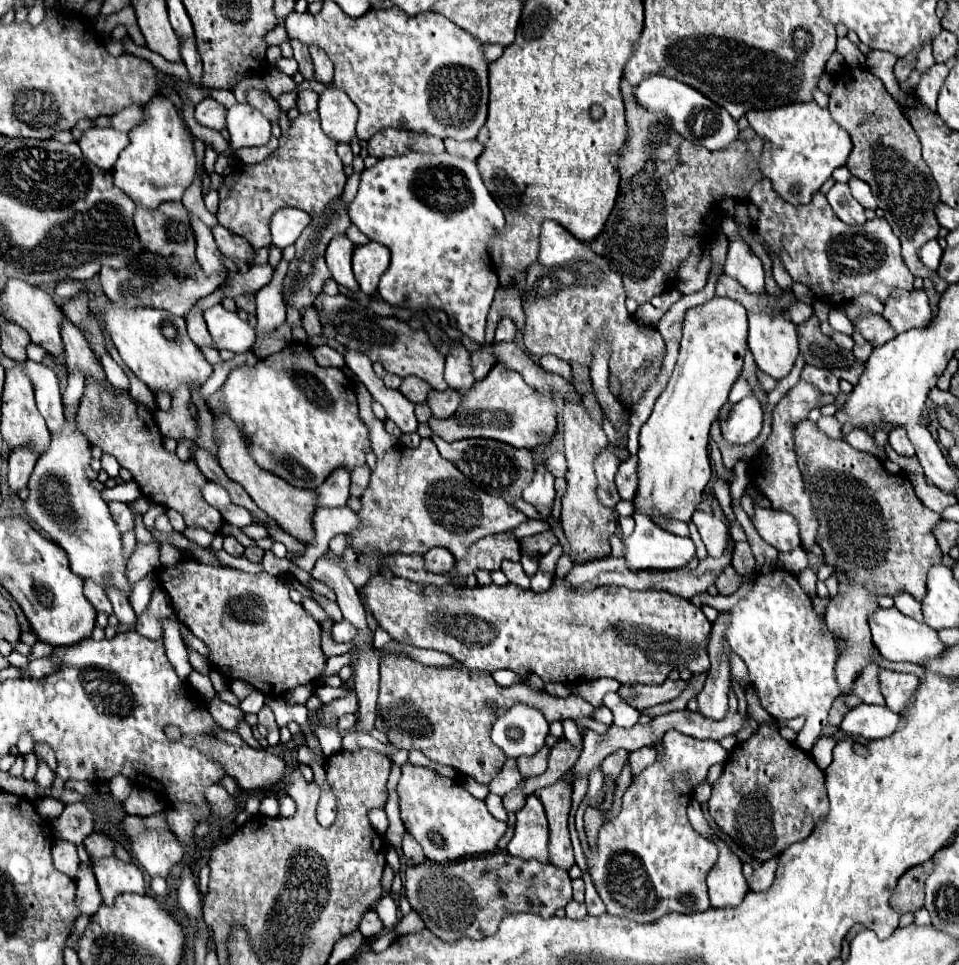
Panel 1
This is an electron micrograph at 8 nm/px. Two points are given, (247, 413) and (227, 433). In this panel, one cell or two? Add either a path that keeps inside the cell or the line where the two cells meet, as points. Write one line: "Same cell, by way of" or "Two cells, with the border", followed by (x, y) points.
Two cells, with the border (215, 415), (226, 413), (244, 435), (247, 451), (252, 455), (254, 462), (260, 468), (273, 472), (290, 484)

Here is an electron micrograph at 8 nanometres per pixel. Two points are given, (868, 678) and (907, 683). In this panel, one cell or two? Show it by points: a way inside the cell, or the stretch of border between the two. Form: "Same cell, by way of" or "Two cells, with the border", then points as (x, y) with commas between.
Two cells, with the border (881, 668), (881, 671), (879, 671), (878, 674), (878, 678), (881, 682), (881, 691), (885, 698), (885, 705)

